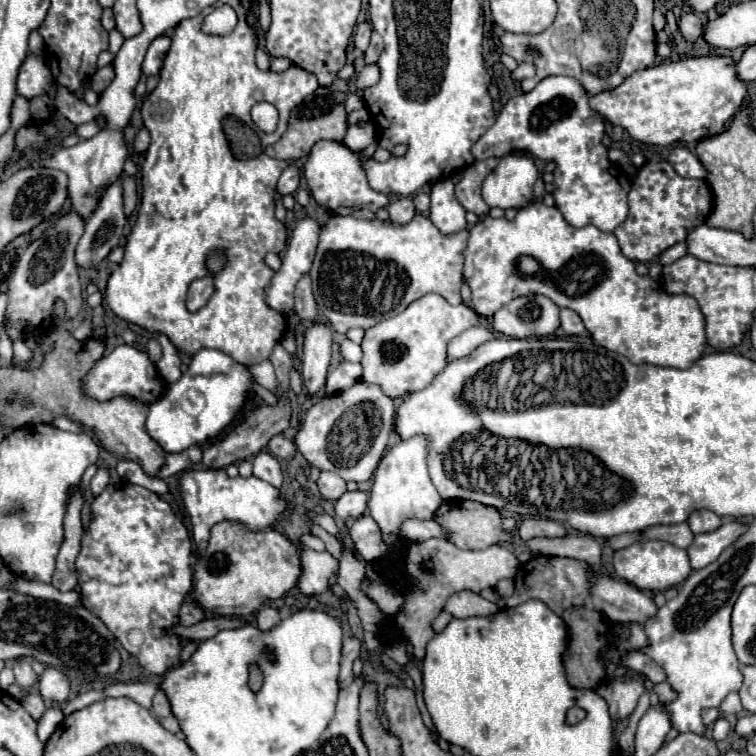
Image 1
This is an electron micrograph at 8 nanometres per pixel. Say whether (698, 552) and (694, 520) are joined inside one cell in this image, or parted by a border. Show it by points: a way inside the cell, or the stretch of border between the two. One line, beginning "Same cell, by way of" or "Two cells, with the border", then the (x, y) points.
Two cells, with the border (695, 534), (714, 532), (717, 528), (720, 528), (724, 524), (725, 520)

